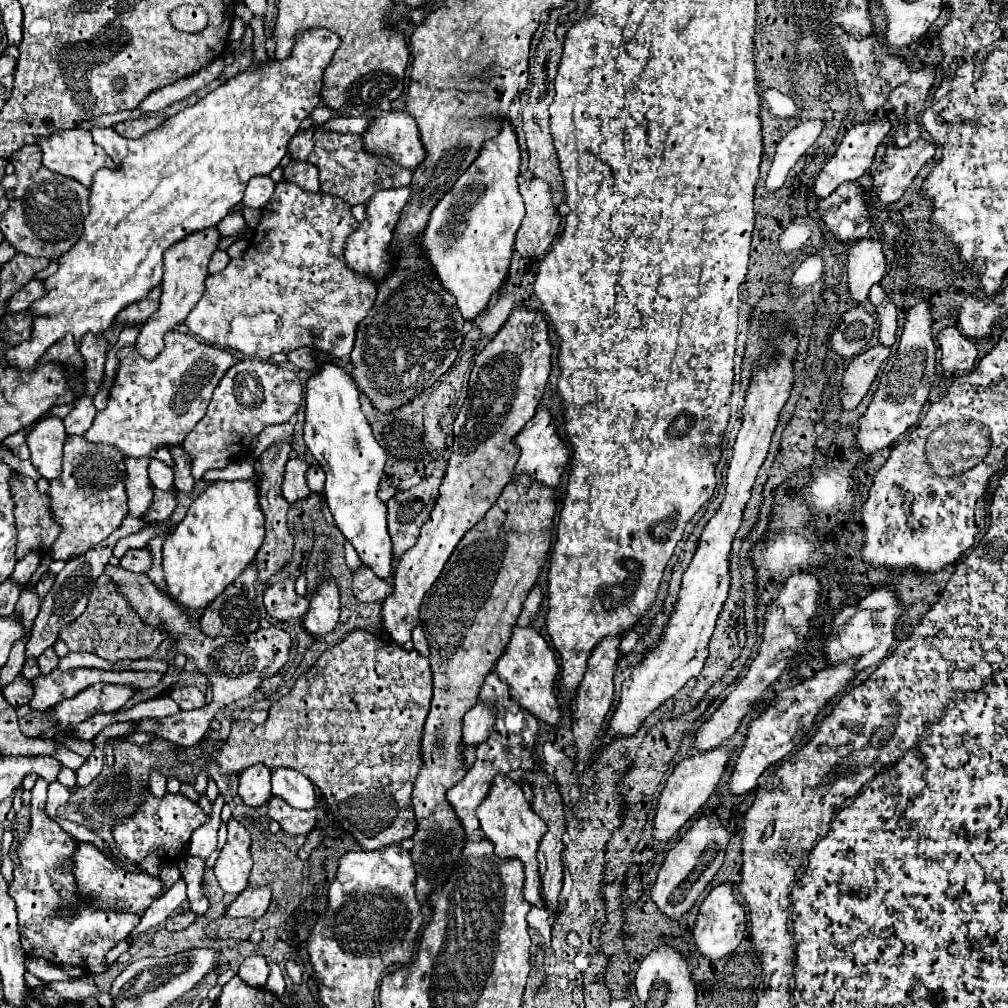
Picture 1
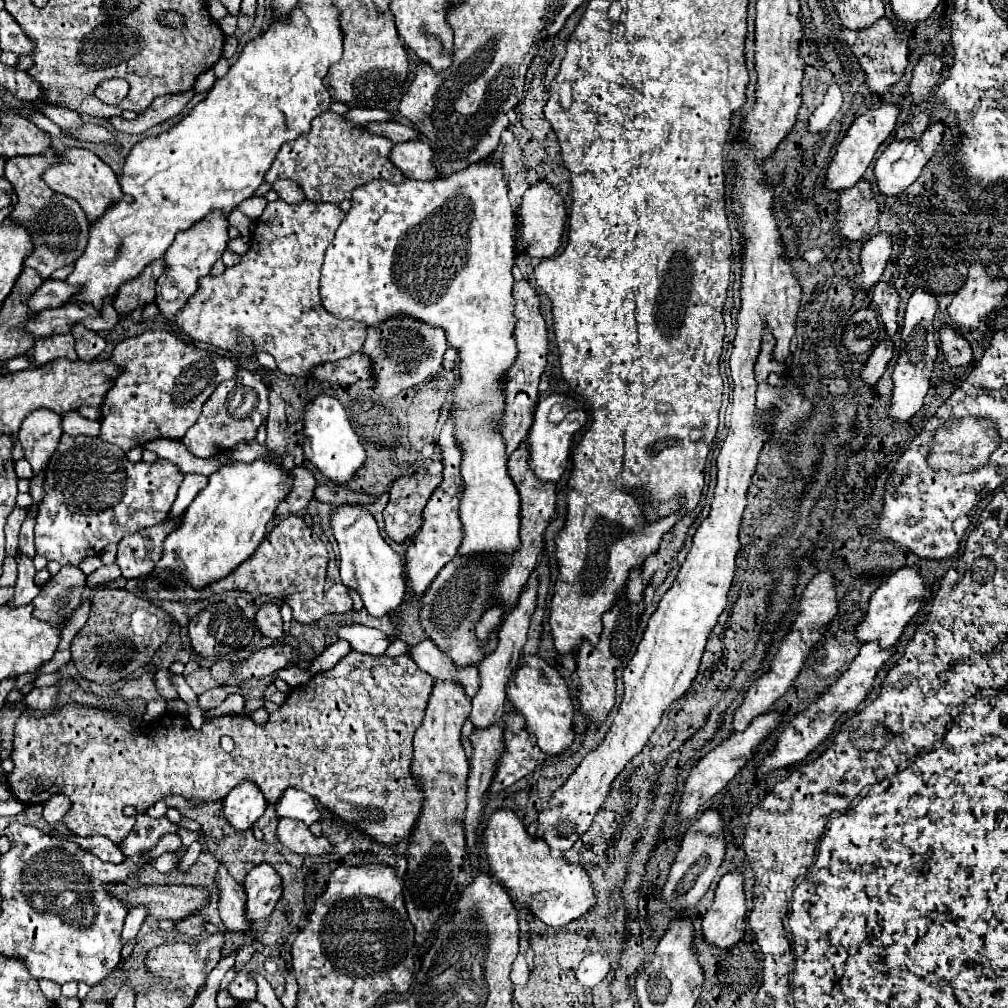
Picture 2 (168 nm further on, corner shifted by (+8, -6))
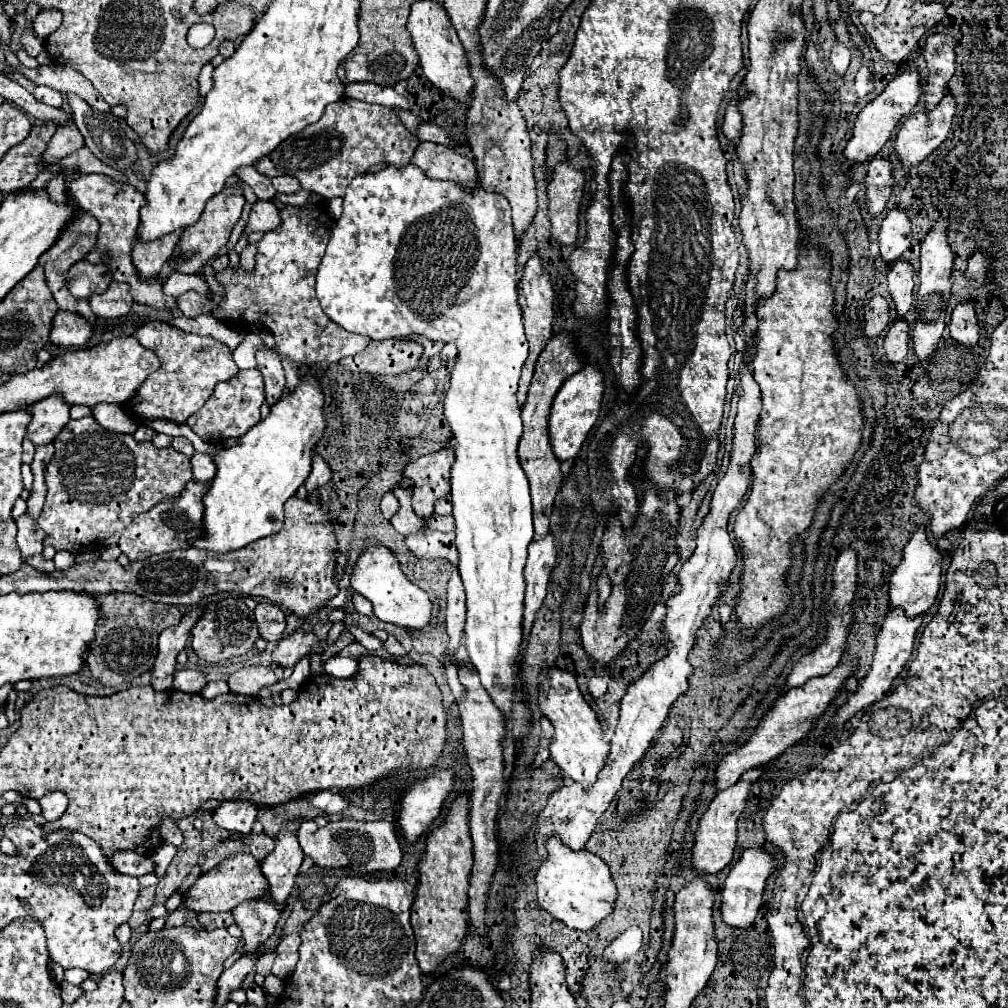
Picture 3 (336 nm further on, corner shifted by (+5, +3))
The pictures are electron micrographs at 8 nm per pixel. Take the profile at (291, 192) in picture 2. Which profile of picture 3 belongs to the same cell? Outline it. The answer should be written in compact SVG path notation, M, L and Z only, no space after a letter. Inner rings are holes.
M281 175L281 177L273 177L271 179L273 187L279 191L279 193L297 193L301 189L299 181L291 175Z

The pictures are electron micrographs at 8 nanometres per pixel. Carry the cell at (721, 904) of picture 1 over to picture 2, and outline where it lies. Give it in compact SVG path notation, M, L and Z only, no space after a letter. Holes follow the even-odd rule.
M730 872L718 882L714 904L702 918L702 934L712 946L734 946L746 932L746 918L744 876L740 872Z

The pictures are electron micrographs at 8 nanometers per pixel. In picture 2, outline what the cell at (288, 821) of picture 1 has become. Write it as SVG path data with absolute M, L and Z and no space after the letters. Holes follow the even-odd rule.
M280 818L278 838L284 846L302 856L328 856L334 852L328 838L314 836L306 824L292 818Z

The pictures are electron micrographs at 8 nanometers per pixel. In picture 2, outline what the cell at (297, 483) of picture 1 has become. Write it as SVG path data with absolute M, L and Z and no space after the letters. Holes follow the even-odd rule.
M298 466L298 468L294 468L292 472L294 472L294 474L292 474L292 476L294 476L294 486L292 486L286 502L290 504L292 512L296 514L298 510L306 508L308 502L314 498L316 478L314 478L314 474L312 474L308 468L304 468L304 466Z

